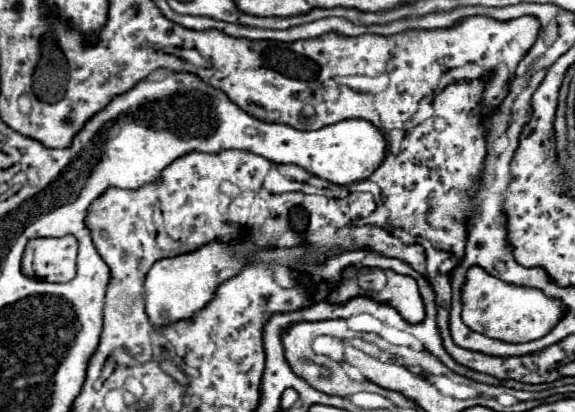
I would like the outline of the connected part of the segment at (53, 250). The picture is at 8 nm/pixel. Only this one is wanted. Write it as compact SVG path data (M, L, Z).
M73 236L63 238L35 238L26 245L21 270L28 270L33 276L45 282L69 282L75 276L77 240Z

